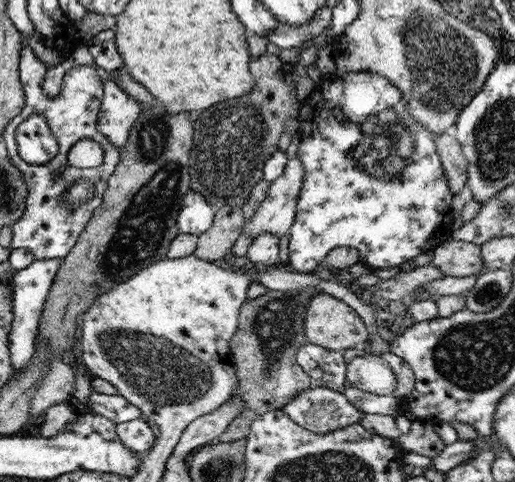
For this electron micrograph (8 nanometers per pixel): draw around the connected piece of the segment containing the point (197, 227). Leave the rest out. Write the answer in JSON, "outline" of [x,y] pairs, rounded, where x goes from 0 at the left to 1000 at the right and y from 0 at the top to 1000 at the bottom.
{"outline":[[[365,394],[355,407],[353,432],[344,450],[346,481],[386,488],[408,473],[417,440],[396,415],[396,407]]]}

